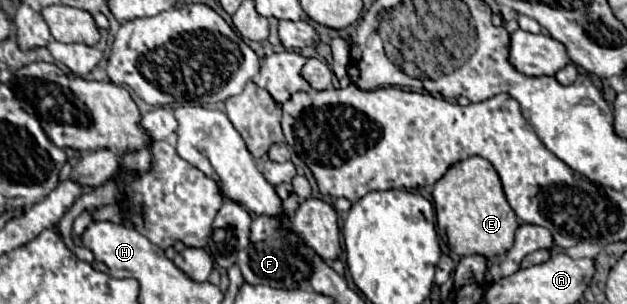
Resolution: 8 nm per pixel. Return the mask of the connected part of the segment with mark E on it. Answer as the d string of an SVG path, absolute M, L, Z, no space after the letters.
M468 157L450 165L442 179L434 183L432 197L436 205L438 235L456 255L494 257L512 247L518 219L504 197L500 177L490 161L482 157Z

